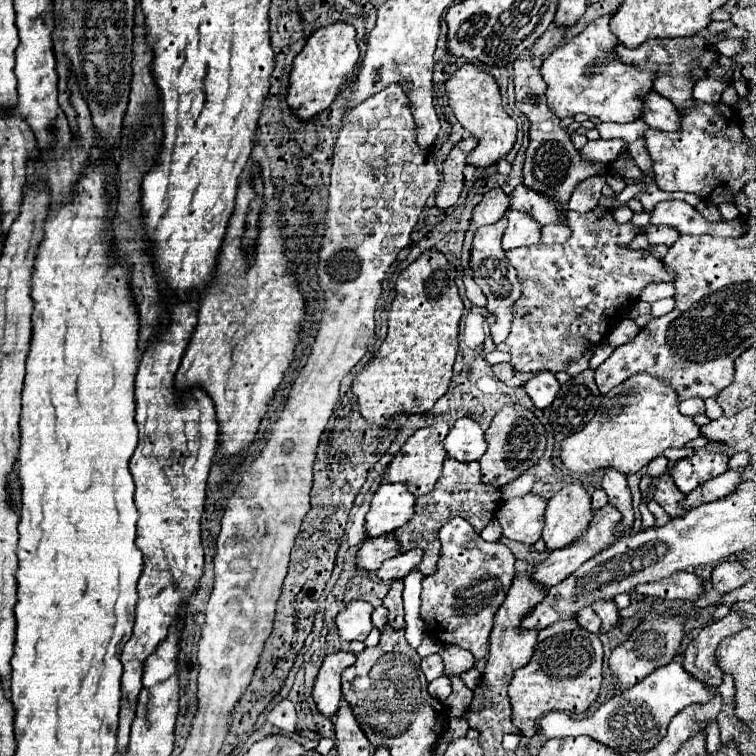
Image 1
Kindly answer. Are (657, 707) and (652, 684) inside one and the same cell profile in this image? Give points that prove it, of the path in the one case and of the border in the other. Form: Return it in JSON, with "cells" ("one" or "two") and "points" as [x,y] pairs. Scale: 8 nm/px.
{"cells":"one","points":[[646,692]]}

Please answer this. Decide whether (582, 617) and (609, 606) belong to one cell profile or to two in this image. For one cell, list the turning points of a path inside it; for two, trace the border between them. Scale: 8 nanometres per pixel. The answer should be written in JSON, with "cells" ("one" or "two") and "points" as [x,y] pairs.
{"cells":"two","points":[[591,606],[593,607],[595,613],[597,613],[597,615],[600,617],[602,621],[602,628],[600,629],[600,632]]}

